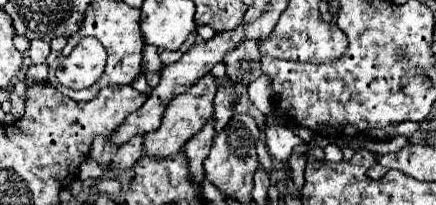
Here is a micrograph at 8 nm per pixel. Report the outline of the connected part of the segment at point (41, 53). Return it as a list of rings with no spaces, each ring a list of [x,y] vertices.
[[[31,41],[31,49],[29,49],[29,57],[31,61],[37,65],[37,63],[43,63],[51,53],[51,45],[45,43],[45,41]]]

